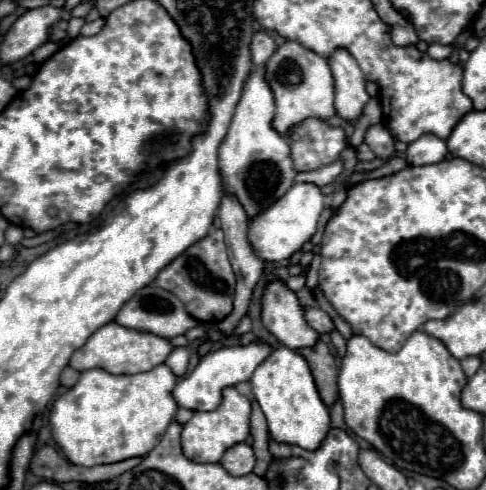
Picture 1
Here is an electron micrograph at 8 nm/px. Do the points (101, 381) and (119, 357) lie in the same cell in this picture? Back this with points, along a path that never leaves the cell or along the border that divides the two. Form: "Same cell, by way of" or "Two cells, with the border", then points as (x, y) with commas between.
Two cells, with the border (80, 373), (87, 370), (101, 369), (109, 372), (109, 374), (133, 375), (139, 374), (139, 372), (148, 372), (159, 366), (159, 364), (165, 363)

